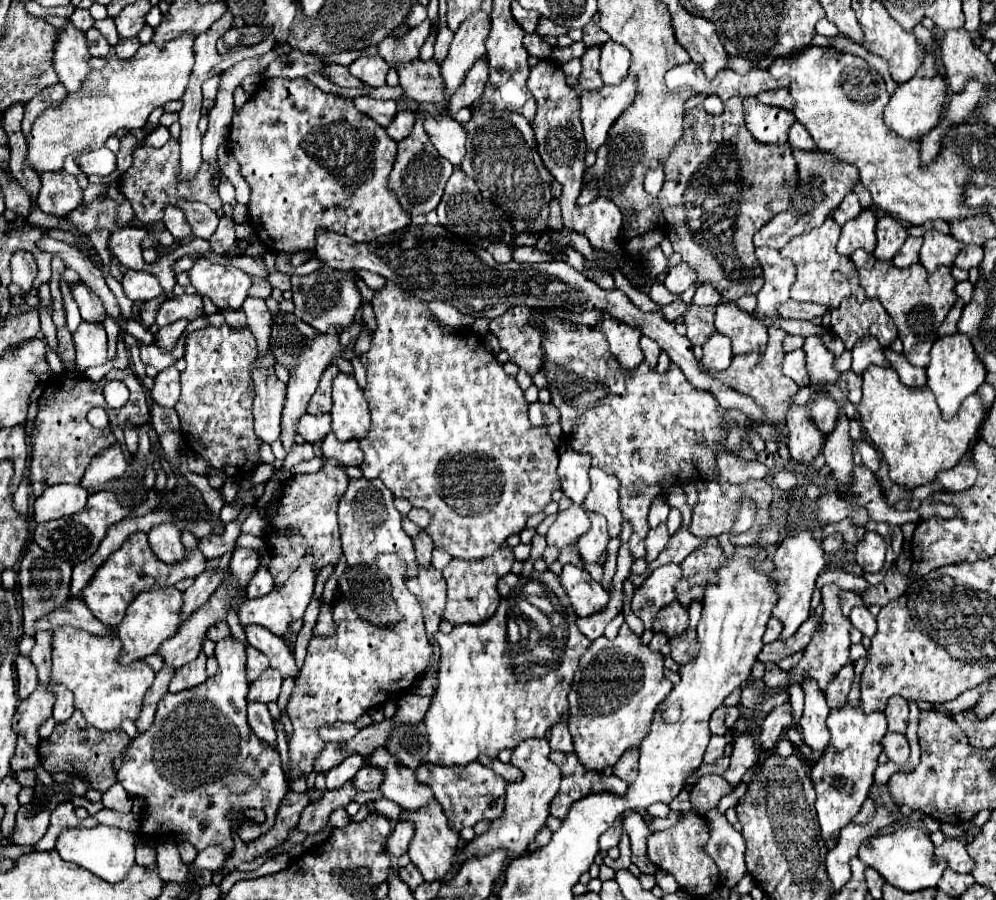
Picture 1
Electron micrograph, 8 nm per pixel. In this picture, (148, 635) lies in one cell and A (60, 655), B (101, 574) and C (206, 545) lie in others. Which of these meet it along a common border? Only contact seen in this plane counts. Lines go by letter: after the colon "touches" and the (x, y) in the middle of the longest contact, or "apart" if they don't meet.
A: touches (120, 654)
B: touches (137, 595)
C: apart

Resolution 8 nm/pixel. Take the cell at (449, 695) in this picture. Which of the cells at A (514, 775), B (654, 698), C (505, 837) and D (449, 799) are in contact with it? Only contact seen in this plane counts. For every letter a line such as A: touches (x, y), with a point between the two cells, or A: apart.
A: touches (486, 755)
B: touches (573, 676)
C: touches (526, 739)
D: touches (449, 764)

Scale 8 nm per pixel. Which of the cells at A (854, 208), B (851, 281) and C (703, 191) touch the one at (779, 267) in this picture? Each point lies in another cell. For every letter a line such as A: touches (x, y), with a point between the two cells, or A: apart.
A: apart
B: touches (794, 270)
C: touches (761, 270)

